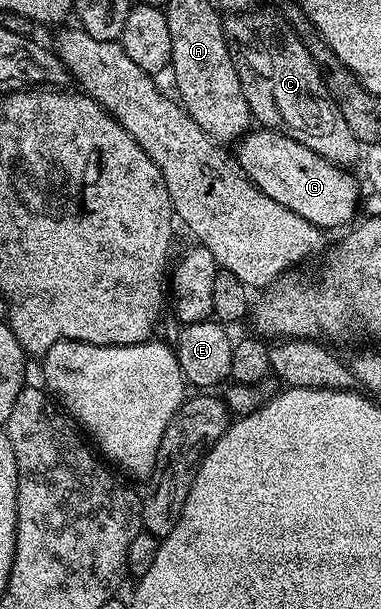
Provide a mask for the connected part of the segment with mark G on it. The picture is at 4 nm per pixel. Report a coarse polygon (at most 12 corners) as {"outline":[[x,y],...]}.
{"outline":[[251,129],[238,169],[326,232],[355,221],[358,182],[295,138]]}

